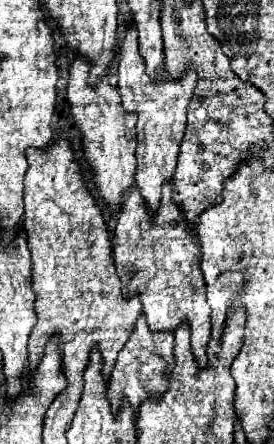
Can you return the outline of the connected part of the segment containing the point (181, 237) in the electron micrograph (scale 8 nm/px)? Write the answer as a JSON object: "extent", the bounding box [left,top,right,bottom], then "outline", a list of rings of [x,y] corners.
{"extent":[114,182,210,368],"outline":[[[172,182],[162,188],[162,202],[156,218],[148,218],[146,204],[138,188],[130,188],[124,196],[122,212],[116,218],[114,228],[114,264],[122,284],[124,296],[138,294],[144,306],[148,328],[174,332],[180,324],[188,324],[192,334],[192,352],[198,368],[206,366],[206,348],[210,342],[210,308],[206,302],[204,278],[200,272],[200,244],[188,230],[188,224],[180,208],[172,202]]]}

